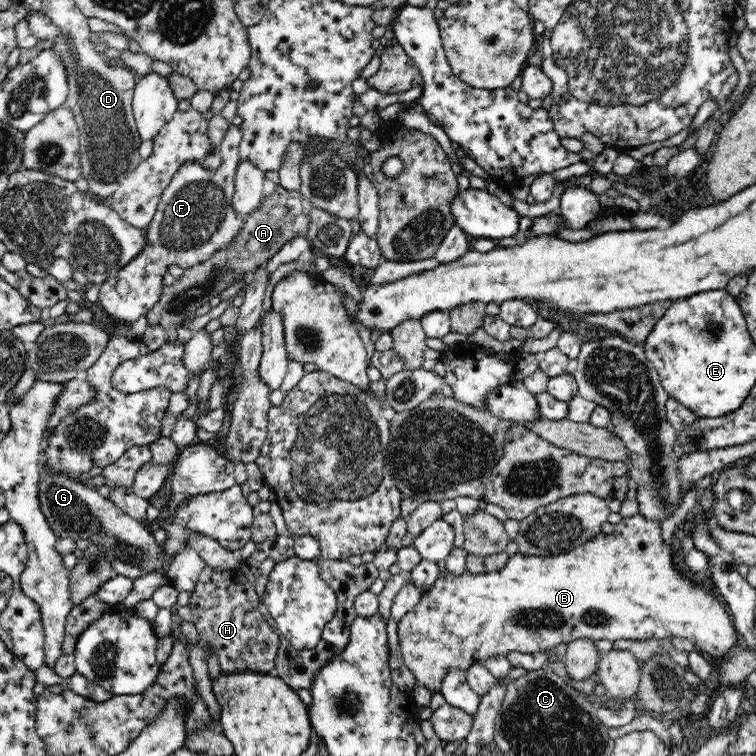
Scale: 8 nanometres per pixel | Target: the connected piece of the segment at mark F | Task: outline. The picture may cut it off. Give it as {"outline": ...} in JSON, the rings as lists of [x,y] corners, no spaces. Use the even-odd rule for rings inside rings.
{"outline":[[[231,124],[216,150],[222,162],[215,170],[189,160],[177,168],[170,185],[160,196],[150,224],[144,228],[144,248],[136,254],[136,258],[132,258],[123,269],[100,286],[97,302],[103,317],[107,318],[106,323],[103,323],[105,328],[117,330],[120,324],[130,326],[140,316],[145,316],[160,298],[162,275],[166,274],[170,264],[187,269],[206,262],[213,254],[227,249],[239,236],[245,217],[235,216],[231,204],[236,168],[241,161],[241,138],[240,129]]]}

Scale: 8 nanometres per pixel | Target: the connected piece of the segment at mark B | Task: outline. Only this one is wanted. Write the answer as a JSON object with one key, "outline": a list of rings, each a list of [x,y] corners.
{"outline":[[[636,514],[631,518],[624,518],[612,534],[601,533],[595,536],[592,540],[584,542],[574,550],[558,552],[556,555],[544,556],[536,554],[522,554],[517,552],[510,555],[506,564],[495,572],[482,572],[471,574],[470,571],[456,574],[447,568],[442,568],[438,571],[438,576],[430,586],[422,585],[420,589],[420,600],[418,604],[408,610],[397,624],[398,646],[402,653],[404,665],[410,669],[415,676],[415,686],[423,686],[427,688],[431,694],[439,692],[441,689],[444,676],[450,669],[460,669],[465,672],[467,668],[473,665],[482,666],[488,658],[508,655],[510,652],[522,652],[524,654],[534,655],[536,652],[553,649],[558,644],[572,642],[578,638],[591,638],[594,641],[598,640],[642,640],[642,638],[658,638],[671,639],[675,636],[687,638],[695,644],[695,648],[699,651],[706,651],[716,660],[722,660],[729,652],[741,645],[741,636],[734,628],[732,619],[730,620],[730,611],[716,599],[716,595],[710,588],[702,587],[698,582],[694,583],[688,578],[684,578],[674,562],[672,556],[675,555],[675,543],[673,541],[666,544],[660,537],[661,524],[659,522],[648,522],[640,514]]]}

